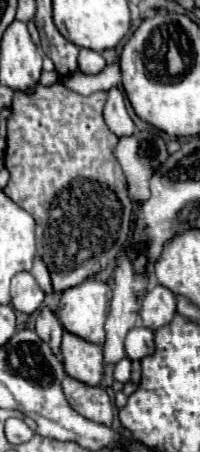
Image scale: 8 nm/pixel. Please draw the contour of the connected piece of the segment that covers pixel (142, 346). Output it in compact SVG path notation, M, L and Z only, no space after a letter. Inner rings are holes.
M136 328L128 332L126 338L126 354L130 360L142 360L154 350L154 332L148 328Z

